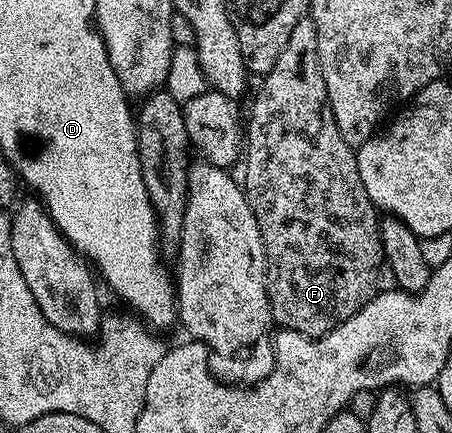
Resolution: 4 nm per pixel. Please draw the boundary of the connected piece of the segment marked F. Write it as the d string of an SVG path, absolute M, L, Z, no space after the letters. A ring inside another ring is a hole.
M305 16L298 20L298 24L294 24L294 29L290 31L290 36L286 39L286 45L283 46L282 52L278 56L278 60L274 64L274 68L270 68L268 74L263 75L259 79L260 91L256 94L256 99L252 102L252 111L247 111L246 114L246 153L243 155L242 162L244 166L244 178L242 177L242 185L244 188L244 195L250 204L250 208L254 212L254 216L258 220L258 228L262 236L262 244L264 245L264 261L268 272L268 303L272 309L272 320L277 327L285 330L293 330L299 334L304 334L308 338L320 338L324 334L328 334L335 326L340 326L346 320L350 320L350 316L354 316L354 312L358 312L369 300L376 297L378 287L376 285L380 282L380 270L382 274L382 267L384 266L384 253L382 252L382 244L380 243L380 218L376 205L370 200L370 196L366 196L366 188L362 188L362 176L358 172L358 160L356 159L356 150L346 144L346 140L342 140L342 132L338 132L338 124L332 115L332 109L328 103L328 93L326 92L326 80L322 80L322 72L320 71L320 61L318 60L318 32L314 28L311 17Z

